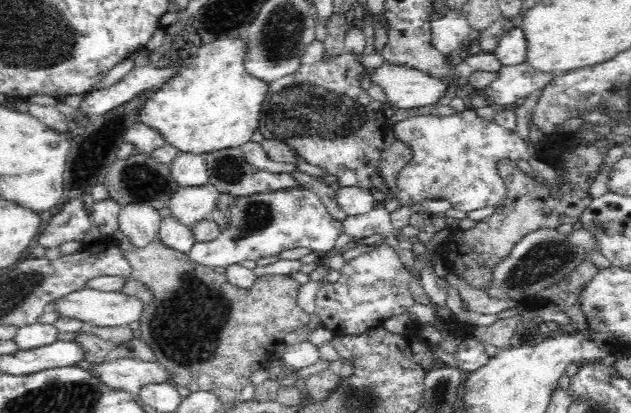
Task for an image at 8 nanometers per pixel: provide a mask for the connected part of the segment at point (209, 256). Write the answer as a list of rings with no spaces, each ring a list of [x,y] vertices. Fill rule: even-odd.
[[[300,184],[276,191],[241,195],[226,212],[226,225],[218,237],[197,241],[188,252],[199,264],[218,270],[234,264],[261,264],[282,259],[284,251],[296,247],[313,249],[319,255],[334,251],[334,243],[343,232],[342,222],[334,219],[320,197]]]

